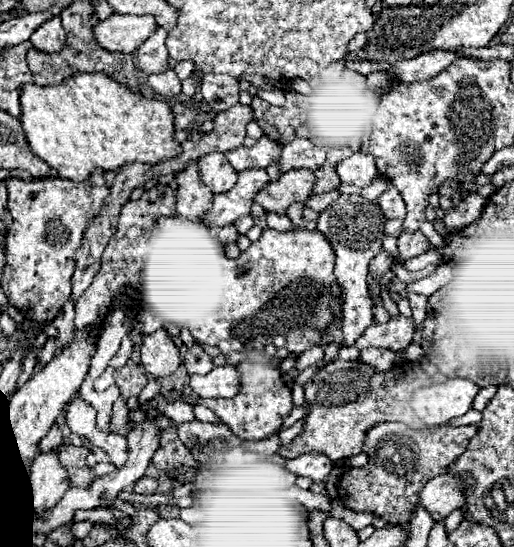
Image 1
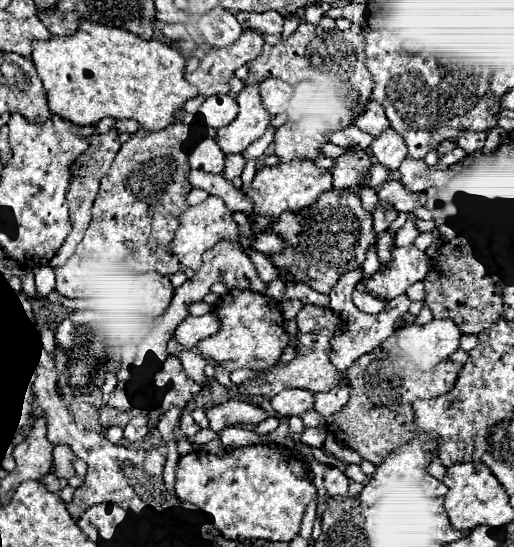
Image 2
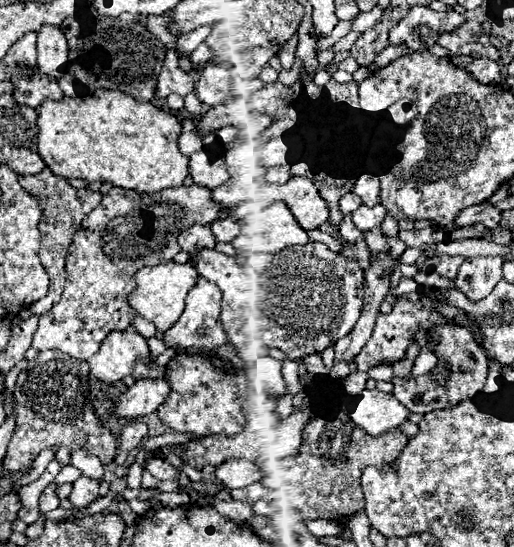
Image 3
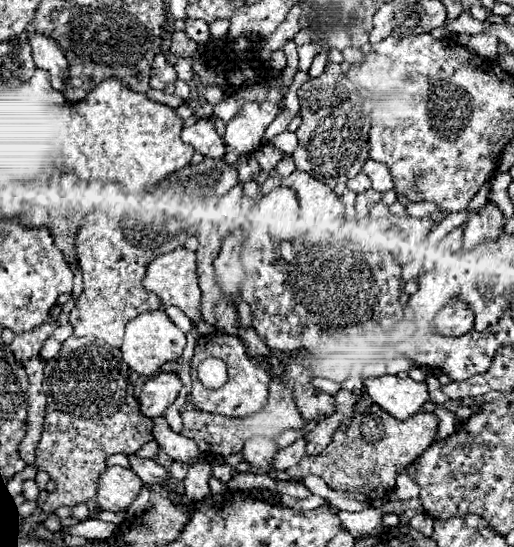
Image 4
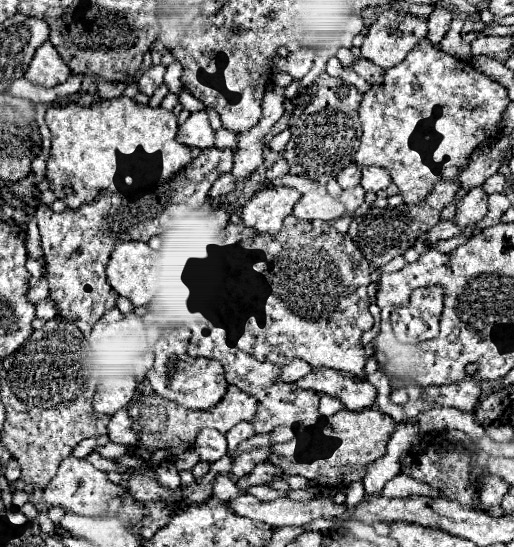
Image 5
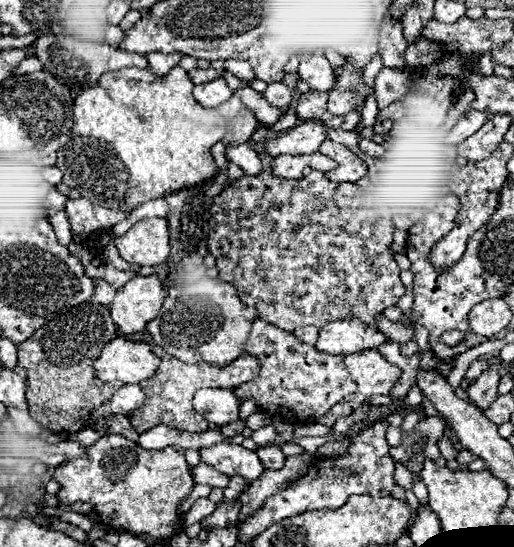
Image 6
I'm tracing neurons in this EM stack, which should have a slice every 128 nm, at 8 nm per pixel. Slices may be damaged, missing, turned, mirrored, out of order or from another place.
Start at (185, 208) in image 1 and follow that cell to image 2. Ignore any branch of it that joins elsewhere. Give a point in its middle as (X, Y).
(207, 156)

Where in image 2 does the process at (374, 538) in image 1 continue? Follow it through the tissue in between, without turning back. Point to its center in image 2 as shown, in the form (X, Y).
(405, 467)

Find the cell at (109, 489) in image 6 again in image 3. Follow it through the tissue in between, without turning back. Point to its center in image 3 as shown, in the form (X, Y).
(85, 491)

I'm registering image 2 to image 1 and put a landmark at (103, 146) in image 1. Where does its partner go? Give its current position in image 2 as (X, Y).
(101, 80)

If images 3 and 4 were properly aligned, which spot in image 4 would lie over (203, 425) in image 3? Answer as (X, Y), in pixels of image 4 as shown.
(237, 405)

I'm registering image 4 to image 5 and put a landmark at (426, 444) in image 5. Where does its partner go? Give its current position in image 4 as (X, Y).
(463, 446)

